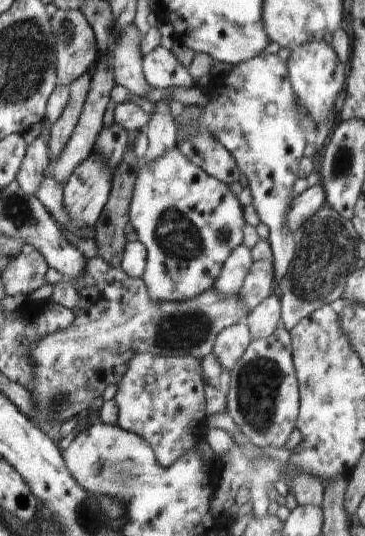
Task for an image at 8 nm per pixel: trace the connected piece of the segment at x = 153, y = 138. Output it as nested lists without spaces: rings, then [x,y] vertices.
[[[162,100],[157,103],[155,112],[151,114],[145,131],[147,132],[147,149],[139,159],[139,170],[143,163],[149,163],[161,157],[167,150],[176,147],[178,127],[169,111],[169,103]]]

